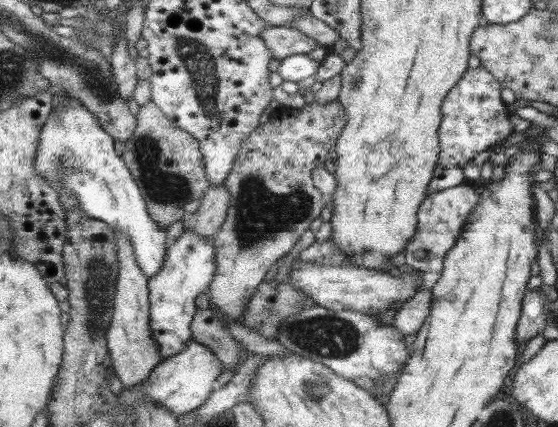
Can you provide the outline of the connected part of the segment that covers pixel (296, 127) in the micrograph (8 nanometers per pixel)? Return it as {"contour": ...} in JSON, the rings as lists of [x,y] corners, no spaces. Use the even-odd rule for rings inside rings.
{"contour":[[[334,100],[323,104],[304,104],[299,110],[281,108],[277,118],[271,118],[258,127],[256,131],[243,143],[239,154],[232,164],[232,170],[225,177],[224,185],[231,195],[231,206],[228,215],[220,230],[211,237],[211,242],[216,248],[216,270],[210,282],[207,293],[210,306],[218,308],[223,313],[221,320],[226,327],[226,320],[240,322],[240,316],[245,310],[256,286],[263,280],[265,272],[270,270],[283,254],[295,244],[295,240],[312,224],[311,220],[319,217],[321,212],[321,196],[319,189],[313,184],[313,172],[316,168],[324,168],[323,161],[327,154],[335,150],[337,138],[347,123],[345,109]]]}

